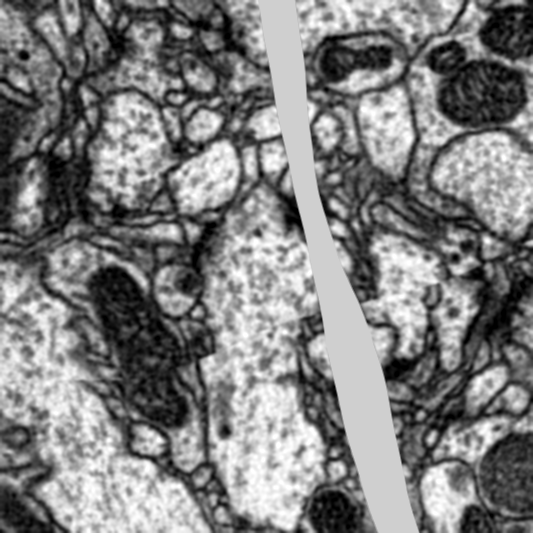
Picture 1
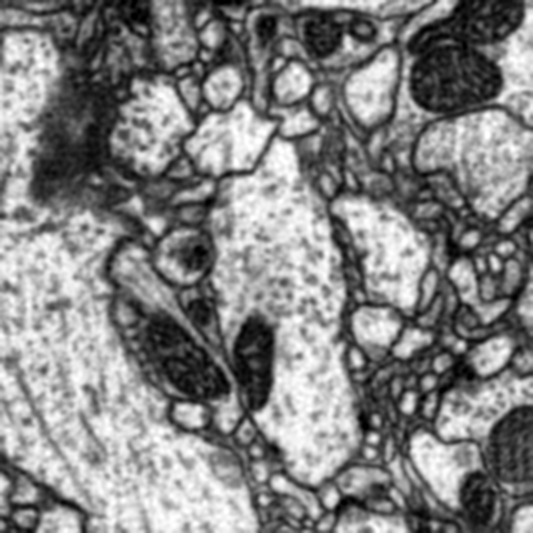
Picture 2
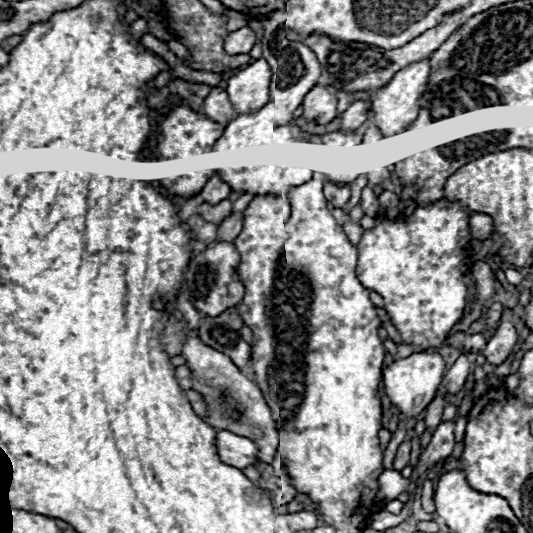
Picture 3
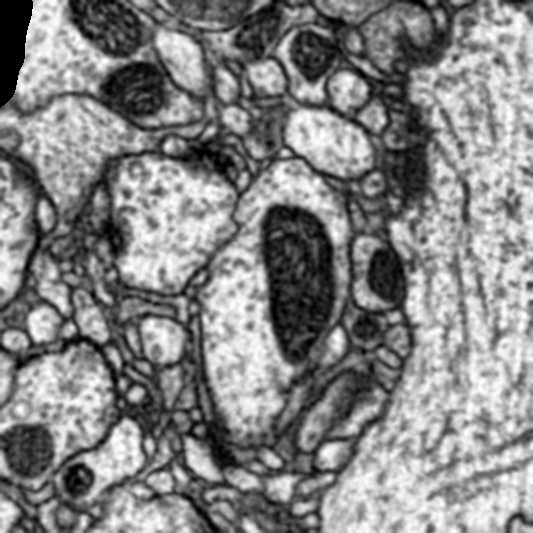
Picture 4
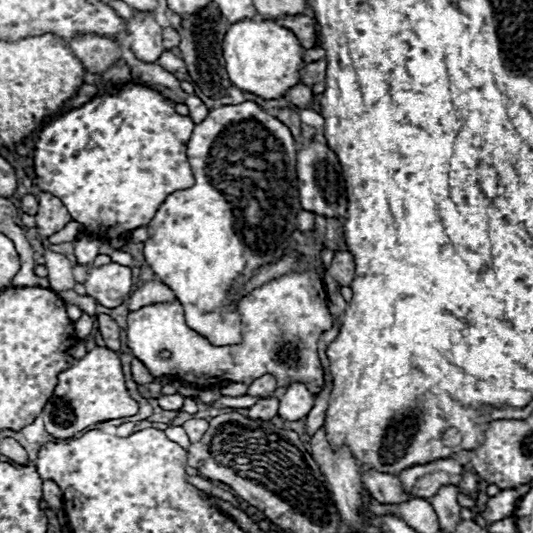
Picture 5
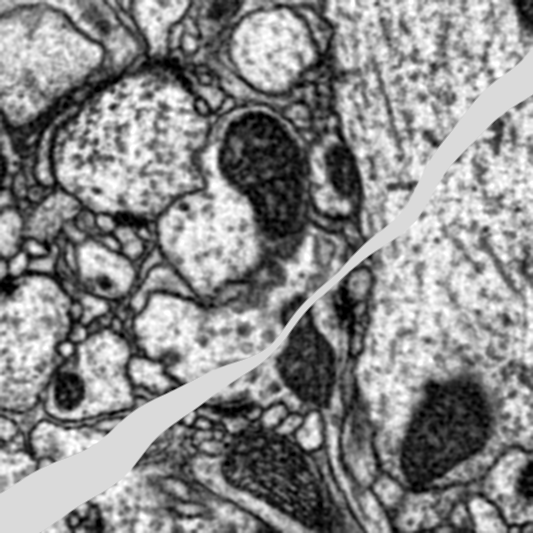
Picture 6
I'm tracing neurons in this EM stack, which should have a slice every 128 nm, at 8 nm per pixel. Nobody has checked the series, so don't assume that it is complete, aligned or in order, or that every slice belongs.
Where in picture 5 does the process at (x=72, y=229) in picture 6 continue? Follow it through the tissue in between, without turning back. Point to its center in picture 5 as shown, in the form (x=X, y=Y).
(x=86, y=250)

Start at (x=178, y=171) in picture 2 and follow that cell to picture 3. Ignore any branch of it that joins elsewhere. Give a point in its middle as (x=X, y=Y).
(x=215, y=189)

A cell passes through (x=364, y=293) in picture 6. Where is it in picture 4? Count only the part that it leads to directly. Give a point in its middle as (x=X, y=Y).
(x=399, y=339)

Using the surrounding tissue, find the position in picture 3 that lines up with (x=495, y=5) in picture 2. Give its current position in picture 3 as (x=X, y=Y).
(x=514, y=36)

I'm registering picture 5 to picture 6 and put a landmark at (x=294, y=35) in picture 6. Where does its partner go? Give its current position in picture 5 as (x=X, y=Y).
(x=273, y=31)

